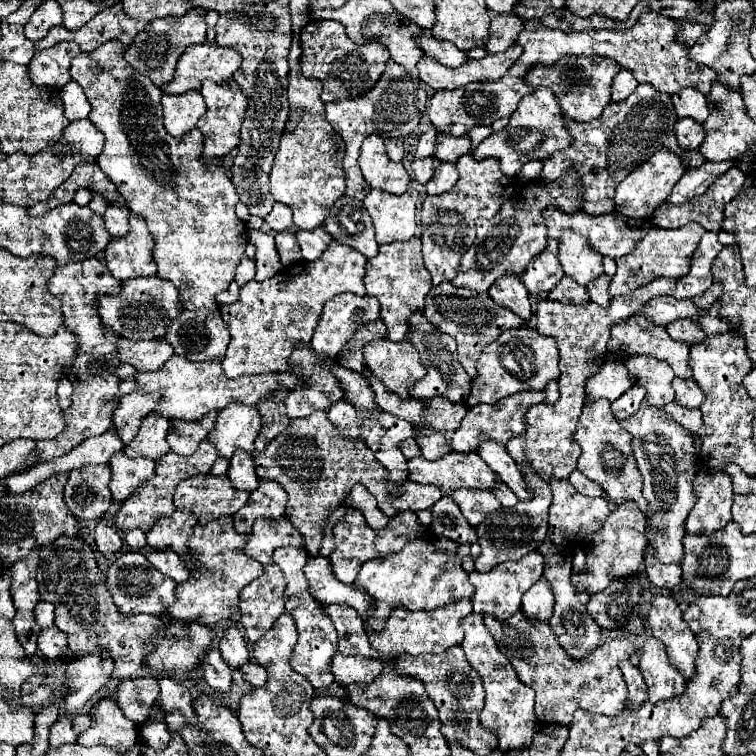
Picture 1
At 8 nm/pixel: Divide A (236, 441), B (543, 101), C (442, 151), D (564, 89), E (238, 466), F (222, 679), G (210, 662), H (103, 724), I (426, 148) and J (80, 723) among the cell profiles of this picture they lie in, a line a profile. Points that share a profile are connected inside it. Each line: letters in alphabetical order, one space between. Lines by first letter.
A
B
C
D
E
F G
H
I
J

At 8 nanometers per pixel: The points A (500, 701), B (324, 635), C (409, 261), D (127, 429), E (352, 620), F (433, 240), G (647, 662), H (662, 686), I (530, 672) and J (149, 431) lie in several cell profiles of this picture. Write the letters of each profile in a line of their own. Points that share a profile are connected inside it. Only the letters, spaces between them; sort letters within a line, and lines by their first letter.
A
B
C
D
E
F
G H
I
J

